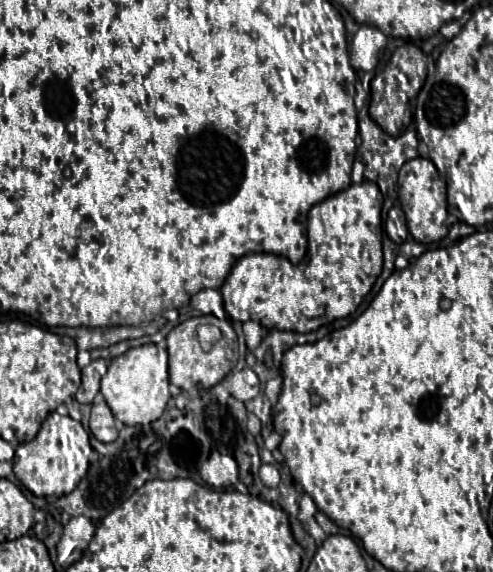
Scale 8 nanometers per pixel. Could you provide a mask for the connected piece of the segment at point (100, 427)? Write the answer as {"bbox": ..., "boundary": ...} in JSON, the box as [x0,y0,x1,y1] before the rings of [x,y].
{"bbox":[89,397,117,443],"boundary":[[[97,397],[91,407],[91,419],[89,419],[89,429],[91,433],[101,441],[101,443],[111,443],[117,439],[117,425],[111,409],[107,403]]]}

